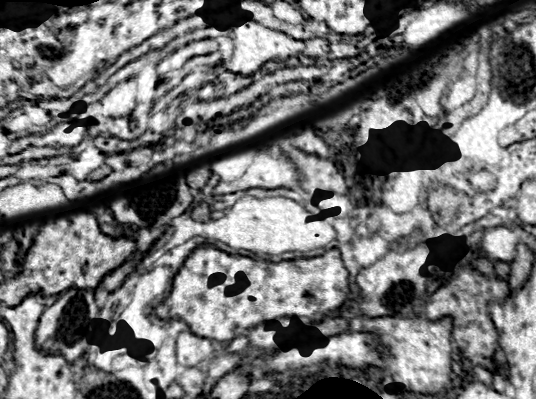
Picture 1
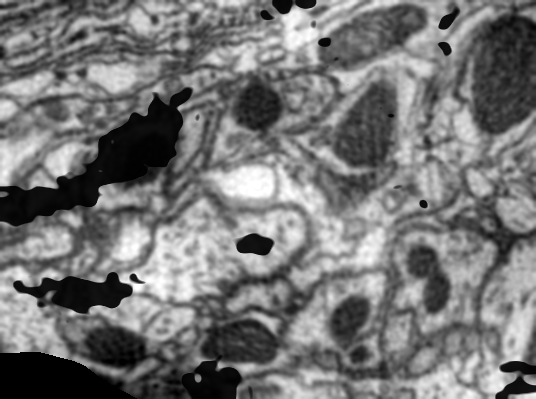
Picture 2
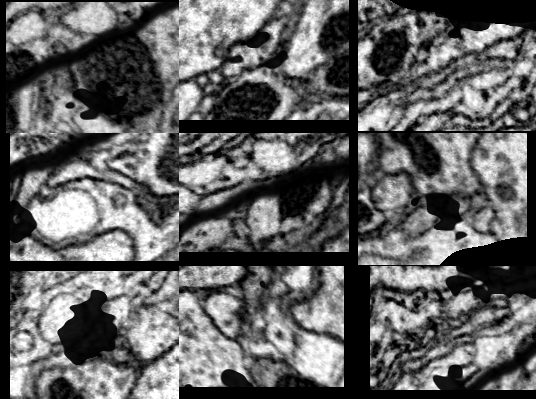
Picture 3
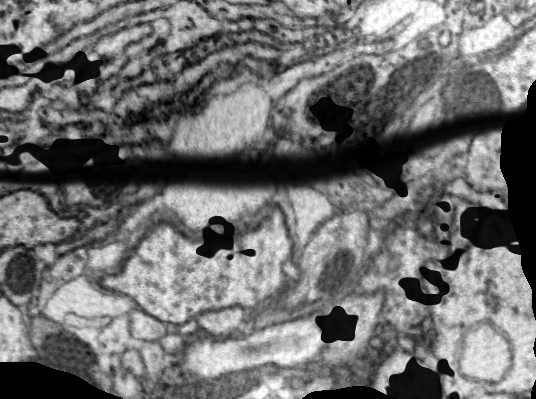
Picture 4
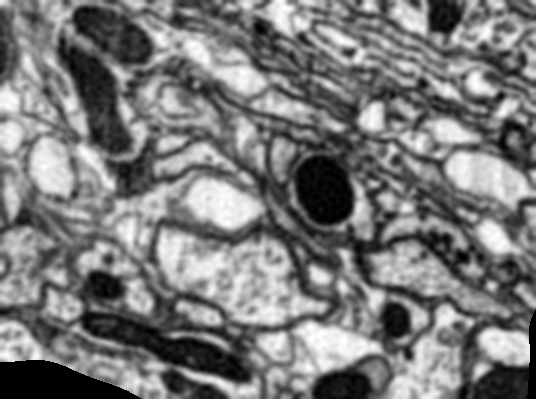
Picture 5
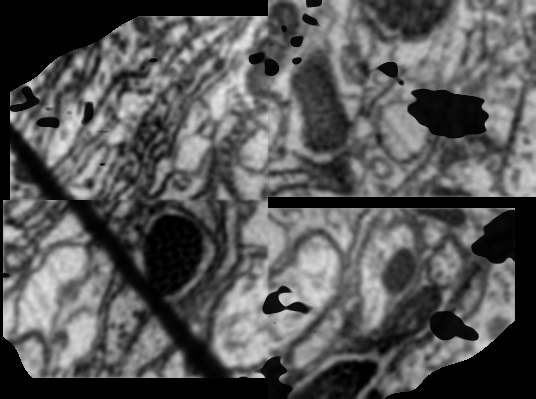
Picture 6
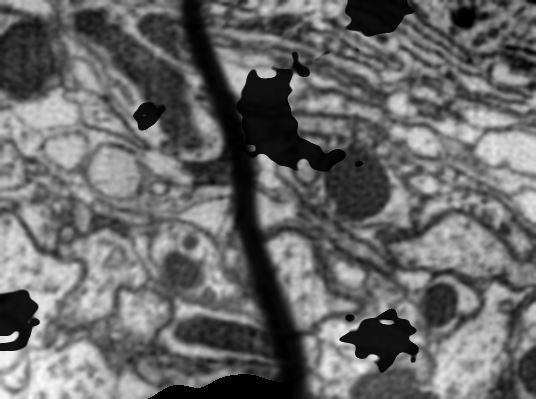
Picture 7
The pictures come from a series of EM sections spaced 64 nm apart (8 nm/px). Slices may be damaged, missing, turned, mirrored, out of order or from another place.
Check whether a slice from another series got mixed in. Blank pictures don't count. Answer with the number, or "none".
none

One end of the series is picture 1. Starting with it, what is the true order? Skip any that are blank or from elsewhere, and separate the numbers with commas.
1, 4, 7, 5, 6, 3, 2

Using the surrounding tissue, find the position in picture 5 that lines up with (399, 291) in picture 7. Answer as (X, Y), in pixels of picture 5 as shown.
(358, 300)

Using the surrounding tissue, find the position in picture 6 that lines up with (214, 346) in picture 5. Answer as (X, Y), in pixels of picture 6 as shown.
(319, 383)

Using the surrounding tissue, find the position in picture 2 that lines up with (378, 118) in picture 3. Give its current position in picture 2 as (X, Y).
(45, 27)

